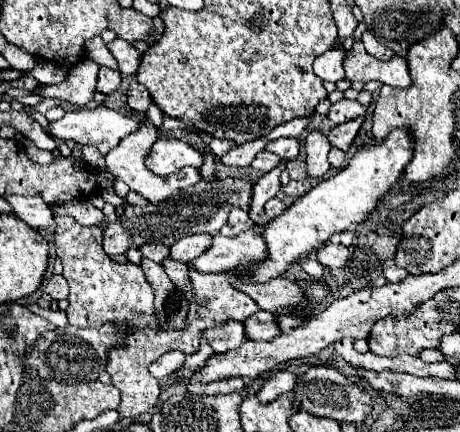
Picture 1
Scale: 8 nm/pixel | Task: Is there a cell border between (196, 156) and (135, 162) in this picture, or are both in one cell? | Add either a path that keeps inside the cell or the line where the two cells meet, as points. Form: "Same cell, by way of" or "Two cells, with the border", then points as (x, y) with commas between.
Two cells, with the border (147, 153), (147, 166), (152, 170), (152, 173), (160, 177), (173, 175), (184, 167), (199, 169)

